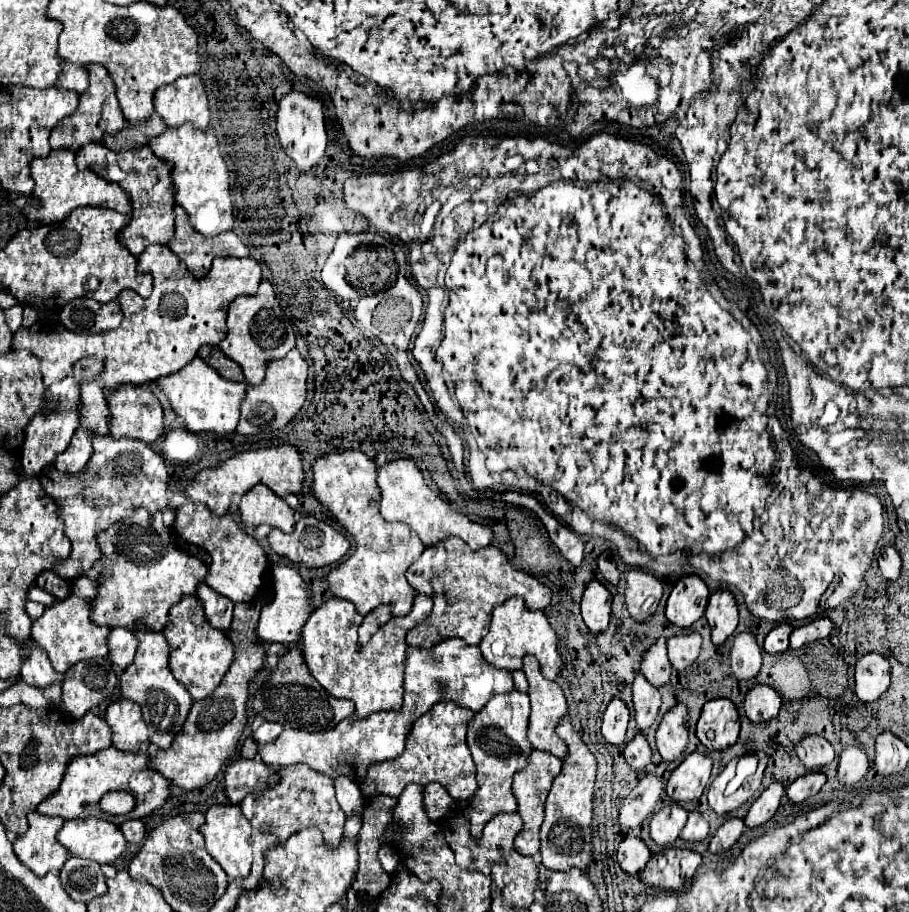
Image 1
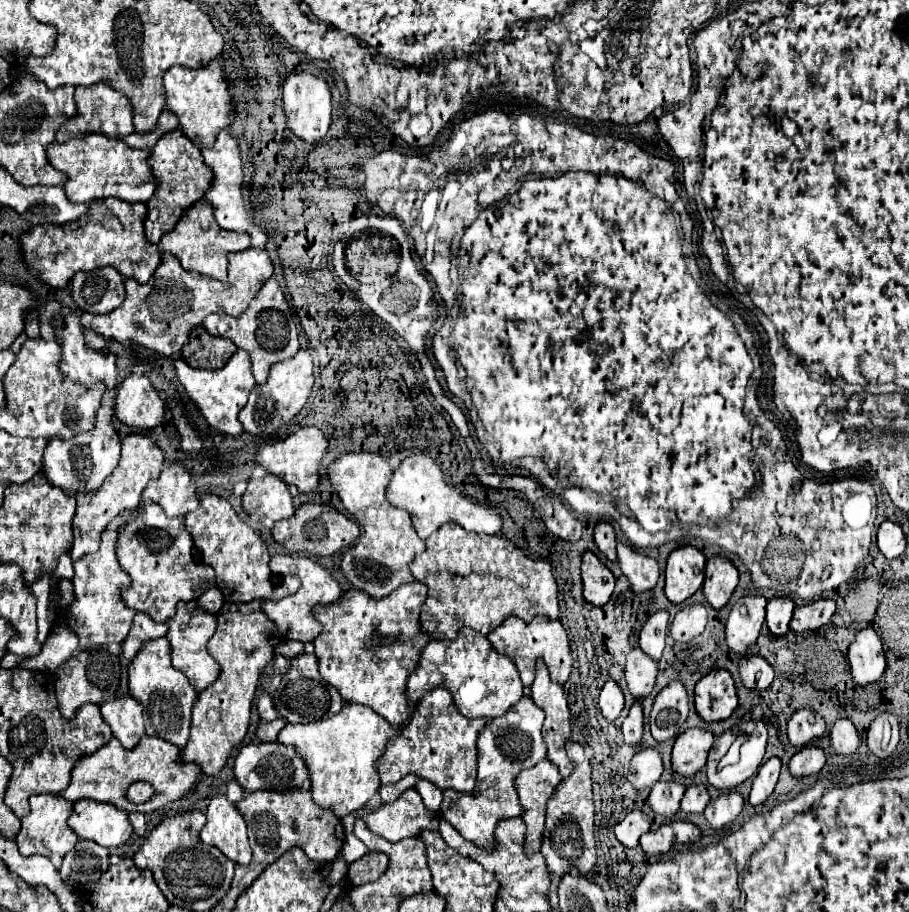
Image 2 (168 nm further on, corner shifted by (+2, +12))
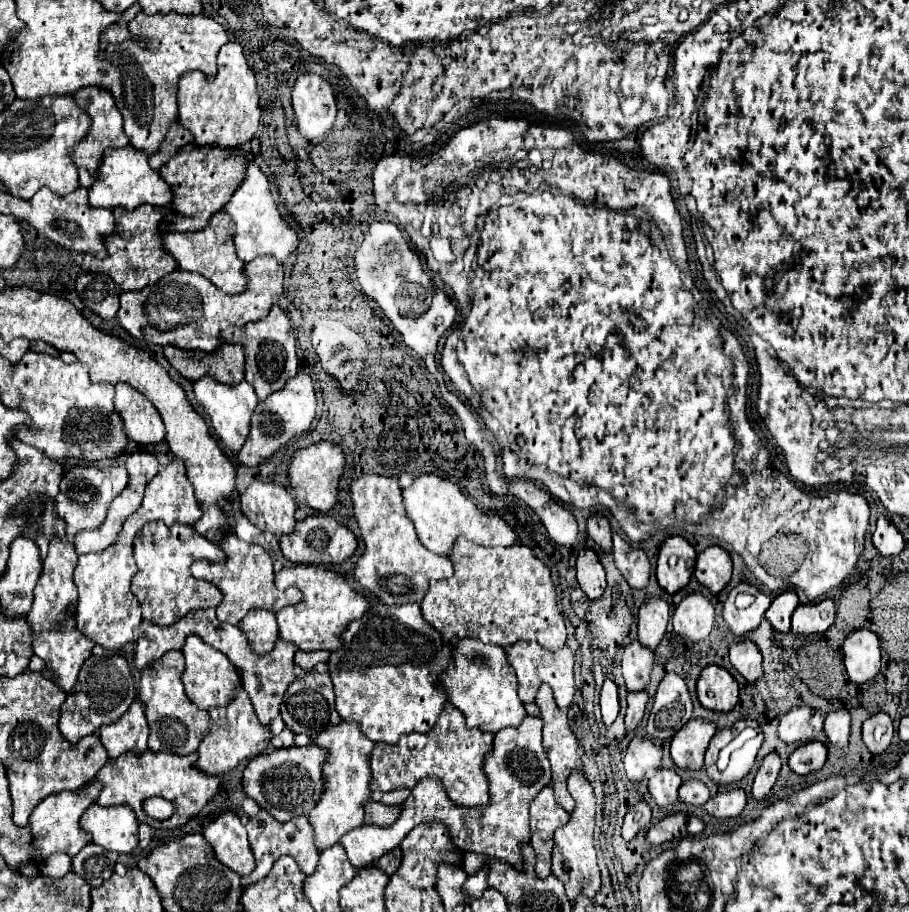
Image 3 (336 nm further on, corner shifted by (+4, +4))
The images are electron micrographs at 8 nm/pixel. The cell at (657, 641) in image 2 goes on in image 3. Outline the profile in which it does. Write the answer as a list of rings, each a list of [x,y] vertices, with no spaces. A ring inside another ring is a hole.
[[[649,598],[639,608],[639,640],[655,650],[665,636],[669,622],[669,604],[663,598]]]

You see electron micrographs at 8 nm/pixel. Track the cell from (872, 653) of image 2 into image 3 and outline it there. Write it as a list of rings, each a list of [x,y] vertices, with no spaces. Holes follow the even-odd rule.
[[[859,628],[847,634],[843,642],[845,670],[855,684],[869,682],[877,676],[881,666],[881,648],[879,638],[871,630]]]

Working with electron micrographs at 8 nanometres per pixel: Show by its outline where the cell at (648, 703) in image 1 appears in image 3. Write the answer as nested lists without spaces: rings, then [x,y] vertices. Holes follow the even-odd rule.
[[[639,640],[625,646],[621,670],[623,670],[625,686],[629,692],[643,690],[647,686],[651,666],[653,666],[653,652],[649,648],[643,648],[643,644],[639,644]]]

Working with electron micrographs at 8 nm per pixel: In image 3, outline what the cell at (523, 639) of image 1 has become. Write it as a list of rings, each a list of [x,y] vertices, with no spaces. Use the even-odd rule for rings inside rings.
[[[519,642],[509,650],[509,662],[517,672],[517,680],[519,680],[519,698],[521,702],[533,702],[537,696],[537,690],[541,684],[549,684],[553,688],[555,694],[555,702],[561,710],[569,710],[569,706],[573,704],[573,694],[575,694],[575,682],[573,682],[573,654],[569,650],[569,646],[557,650],[557,652],[549,652],[545,648],[541,648],[537,642]]]

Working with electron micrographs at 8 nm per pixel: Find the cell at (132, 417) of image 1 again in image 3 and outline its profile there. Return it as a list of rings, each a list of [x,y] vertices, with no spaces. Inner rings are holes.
[[[129,384],[115,386],[115,410],[125,422],[129,440],[139,444],[159,444],[165,440],[165,424],[153,404]]]

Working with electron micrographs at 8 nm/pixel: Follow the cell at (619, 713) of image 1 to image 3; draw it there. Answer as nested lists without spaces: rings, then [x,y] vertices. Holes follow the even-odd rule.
[[[609,678],[603,682],[601,688],[601,714],[603,714],[603,724],[611,726],[613,720],[619,714],[619,698],[617,698],[617,686]]]

